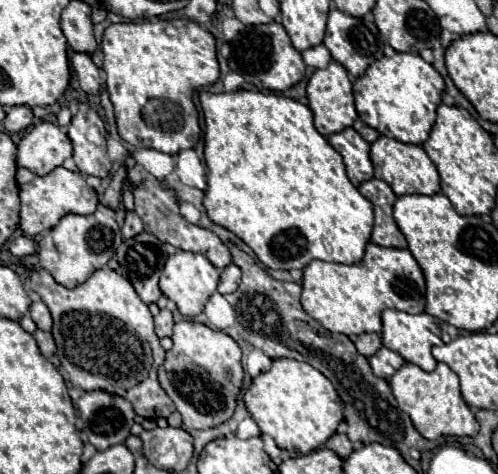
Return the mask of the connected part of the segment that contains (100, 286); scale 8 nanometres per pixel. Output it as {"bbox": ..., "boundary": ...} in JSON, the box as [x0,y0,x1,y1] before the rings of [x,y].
{"bbox":[30,267,176,419],"boundary":[[[102,267],[82,285],[66,289],[54,281],[50,271],[32,269],[30,287],[42,297],[52,313],[56,353],[74,387],[84,391],[102,389],[120,395],[128,399],[134,405],[134,411],[144,419],[166,419],[176,411],[156,379],[156,369],[164,361],[164,351],[154,333],[152,313],[136,295],[128,279],[110,267]]]}

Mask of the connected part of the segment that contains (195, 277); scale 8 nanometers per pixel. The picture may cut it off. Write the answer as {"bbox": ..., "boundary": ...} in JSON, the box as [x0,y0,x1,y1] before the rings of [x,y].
{"bbox":[160,251,220,317],"boundary":[[[176,251],[174,255],[168,257],[168,261],[164,265],[164,273],[160,277],[160,289],[168,299],[172,299],[178,305],[178,311],[184,317],[196,317],[204,311],[204,305],[216,291],[218,279],[220,279],[220,269],[216,269],[204,255]]]}

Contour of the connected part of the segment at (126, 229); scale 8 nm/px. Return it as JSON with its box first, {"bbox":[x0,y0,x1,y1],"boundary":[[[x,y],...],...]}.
{"bbox":[122,211,142,237],"boundary":[[[126,211],[126,219],[124,219],[124,225],[122,225],[122,235],[124,237],[134,237],[142,231],[142,221],[140,217],[134,213],[134,211]]]}

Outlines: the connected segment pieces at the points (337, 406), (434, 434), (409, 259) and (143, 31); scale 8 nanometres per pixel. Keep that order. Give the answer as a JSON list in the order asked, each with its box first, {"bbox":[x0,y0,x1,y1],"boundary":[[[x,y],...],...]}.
[{"bbox":[244,359,344,455],"boundary":[[[274,359],[272,369],[252,381],[244,403],[262,435],[270,435],[278,447],[302,455],[322,447],[344,419],[344,405],[332,383],[308,363],[294,359]]]},{"bbox":[390,363,478,439],"boundary":[[[404,363],[392,377],[390,377],[392,393],[398,401],[398,407],[410,415],[414,427],[418,433],[426,439],[438,439],[442,435],[452,437],[474,437],[478,433],[478,421],[466,401],[460,395],[460,383],[458,375],[446,365],[438,363],[438,367],[432,373],[422,371],[414,363]]]},{"bbox":[302,243,426,335],"boundary":[[[376,243],[366,245],[366,255],[356,265],[312,261],[304,269],[302,307],[330,333],[360,335],[382,331],[382,311],[398,309],[422,313],[426,305],[426,281],[420,265],[408,249],[388,249]]]},{"bbox":[102,19,220,155],"boundary":[[[190,19],[116,23],[104,31],[102,53],[106,87],[114,103],[120,137],[134,147],[148,147],[168,155],[192,149],[200,139],[192,93],[220,79],[214,35]]]}]

